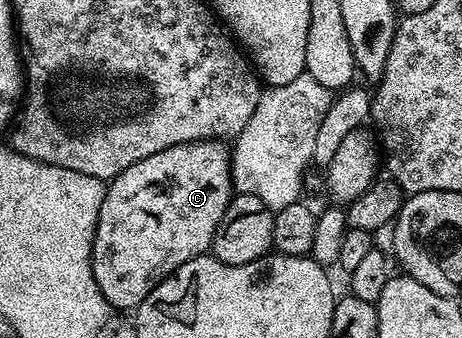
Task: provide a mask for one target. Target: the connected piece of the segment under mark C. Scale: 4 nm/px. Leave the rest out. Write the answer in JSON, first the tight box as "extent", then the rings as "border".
{"extent":[92,139,233,310],"border":[[[220,139],[215,141],[191,141],[188,144],[166,147],[166,151],[158,151],[158,155],[150,155],[146,159],[134,163],[134,167],[126,167],[126,171],[122,171],[118,176],[107,182],[104,198],[102,199],[102,211],[98,215],[98,227],[92,244],[92,274],[102,291],[102,295],[108,300],[109,306],[113,310],[136,310],[144,302],[146,295],[150,295],[150,291],[154,291],[154,287],[158,287],[158,283],[162,283],[178,267],[182,267],[182,263],[190,263],[190,259],[205,256],[211,250],[214,231],[218,231],[218,223],[222,223],[222,215],[228,204],[231,203],[233,196],[230,149]]]}

